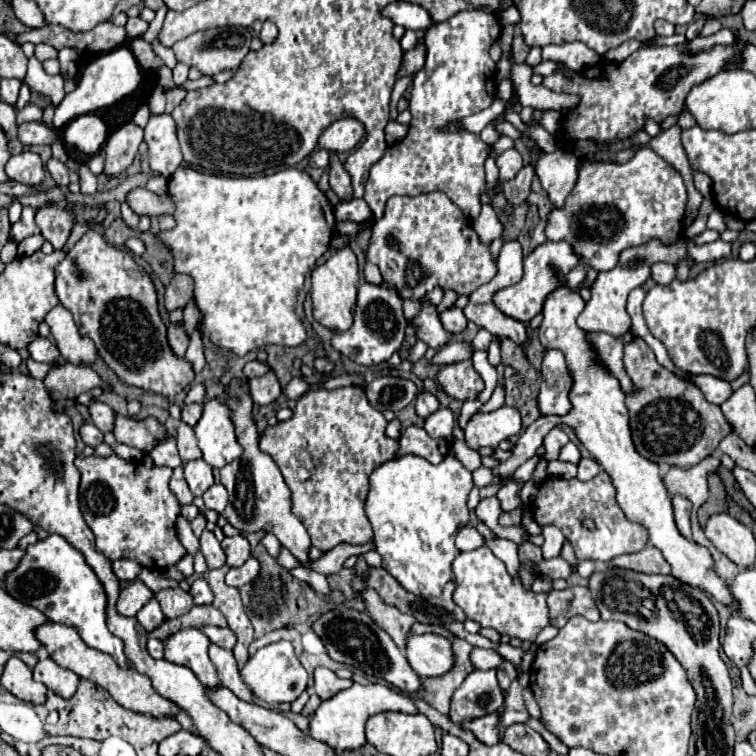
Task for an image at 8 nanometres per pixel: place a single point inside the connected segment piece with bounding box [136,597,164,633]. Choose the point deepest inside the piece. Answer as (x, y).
(150, 616)

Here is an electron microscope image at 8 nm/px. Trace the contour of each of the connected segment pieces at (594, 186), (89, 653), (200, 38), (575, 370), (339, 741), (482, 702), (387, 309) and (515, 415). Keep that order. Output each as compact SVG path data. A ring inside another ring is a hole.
M650 147L634 151L626 163L580 159L578 181L564 207L554 207L546 223L550 241L566 241L574 253L596 271L610 271L626 247L648 243L652 237L672 243L682 235L686 185L682 175Z
M48 621L48 623L44 623L44 625L40 625L40 627L36 629L36 637L38 637L38 641L46 647L48 655L50 655L60 667L70 669L70 671L74 671L78 677L90 679L90 681L94 681L96 685L104 687L104 689L114 697L114 701L118 701L122 707L126 707L126 709L130 709L130 711L136 711L136 713L148 713L148 715L154 715L154 717L164 717L164 715L174 717L174 715L176 715L178 707L176 707L172 701L160 697L160 695L154 691L154 687L152 687L152 683L150 683L150 679L148 679L146 675L142 675L142 673L138 673L138 671L134 671L134 669L120 669L120 667L116 665L116 661L114 661L108 653L102 653L102 651L96 651L96 649L88 647L88 645L80 639L80 635L78 635L78 631L76 631L74 627L68 627L68 625L64 625L64 623L52 623L52 621Z
M218 27L218 29L206 29L196 31L172 45L172 51L176 53L176 59L184 65L196 67L202 75L216 75L224 69L234 69L242 63L246 53L250 51L252 33L244 27Z
M562 279L560 285L556 287L556 291L552 291L544 301L544 307L542 307L544 321L538 329L538 337L540 337L540 343L544 345L544 349L546 351L558 349L566 357L566 365L568 365L568 371L572 377L572 389L570 389L572 409L566 415L550 415L550 417L536 419L516 441L512 457L508 461L502 461L498 467L494 467L494 473L500 477L512 477L512 473L516 471L518 465L522 465L526 459L534 457L536 449L542 445L542 439L546 437L546 433L552 427L556 427L560 423L568 425L576 433L580 443L590 451L590 455L600 463L600 467L612 477L612 483L616 487L618 505L622 507L622 511L626 513L628 519L638 521L648 529L650 543L654 547L658 547L662 551L664 559L672 565L672 575L676 579L680 579L682 583L700 587L716 601L732 605L734 599L732 599L726 583L716 575L716 571L712 567L710 551L680 535L680 531L674 523L670 495L668 495L668 491L658 475L658 465L648 461L646 457L642 457L634 449L630 425L628 425L628 409L624 405L624 391L620 387L620 381L600 361L596 347L586 337L588 331L584 331L576 325L576 319L582 313L582 309L584 309L584 299L580 297L580 293L576 289L568 287L568 283Z
M354 683L350 689L344 689L336 693L334 697L322 701L322 705L316 709L316 713L310 717L308 725L308 735L314 739L320 739L328 743L334 751L354 751L360 749L366 743L364 735L364 723L368 721L370 715L382 713L382 711L402 711L402 713L416 713L416 707L410 697L404 697L396 693L394 689L386 685L360 685Z
M496 669L472 671L452 695L450 719L458 725L472 721L476 717L498 711L502 707L502 701L504 695L496 679Z
M362 283L358 287L358 303L354 311L354 325L346 333L336 333L332 337L332 347L340 351L344 357L360 363L360 365L378 365L388 361L392 353L396 353L404 341L406 319L402 313L402 299L380 285Z
M502 405L500 409L490 413L476 411L468 421L464 433L466 443L472 449L480 449L480 447L498 447L502 439L518 435L520 427L522 427L520 413L514 407Z

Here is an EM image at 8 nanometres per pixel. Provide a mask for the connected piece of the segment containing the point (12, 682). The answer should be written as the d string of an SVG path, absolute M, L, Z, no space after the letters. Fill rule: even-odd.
M12 655L4 667L2 687L8 689L14 697L34 703L34 705L44 703L44 699L46 699L44 683L36 683L32 679L32 669L16 655Z

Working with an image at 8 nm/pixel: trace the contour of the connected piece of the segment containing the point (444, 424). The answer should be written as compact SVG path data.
M438 409L432 415L426 417L426 425L424 429L428 431L428 435L432 437L444 437L444 439L452 439L452 429L456 425L456 419L452 415L450 409Z

